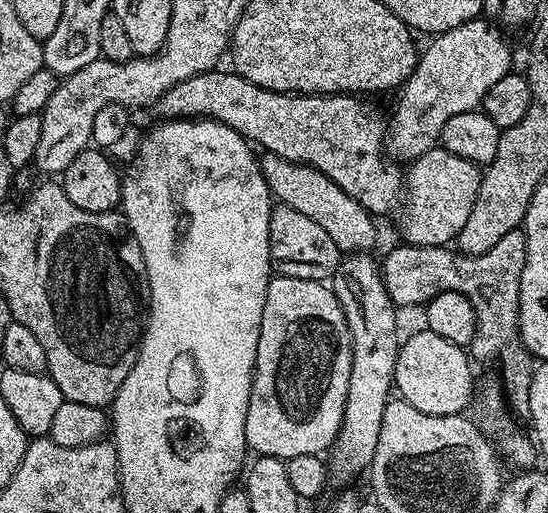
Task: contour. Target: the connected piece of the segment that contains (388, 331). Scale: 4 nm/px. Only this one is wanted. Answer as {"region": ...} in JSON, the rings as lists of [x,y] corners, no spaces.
{"region":[[[350,252],[338,263],[338,269],[332,275],[332,289],[340,308],[344,312],[344,320],[348,320],[348,330],[352,340],[352,376],[348,382],[348,400],[344,404],[344,420],[340,424],[338,439],[328,451],[328,474],[331,479],[342,484],[350,481],[358,473],[369,471],[372,456],[376,452],[376,444],[380,436],[380,424],[384,420],[384,408],[392,401],[394,385],[394,369],[400,345],[398,338],[398,314],[394,301],[388,296],[388,288],[384,288],[384,280],[377,261],[370,259],[366,252]]]}

